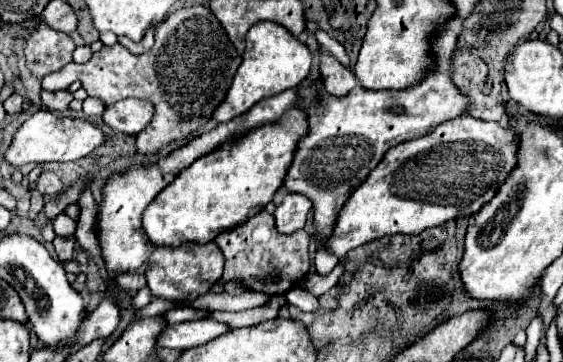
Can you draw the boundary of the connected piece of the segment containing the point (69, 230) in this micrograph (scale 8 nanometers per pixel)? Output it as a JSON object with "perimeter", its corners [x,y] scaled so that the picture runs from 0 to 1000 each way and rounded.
{"perimeter":[[[105,591],[105,597],[98,602],[98,613],[94,613],[94,635],[98,635],[98,646],[108,652],[108,657],[130,657],[133,630],[137,630],[137,613],[130,613],[130,608],[126,608],[123,597],[115,597],[115,591]]]}

